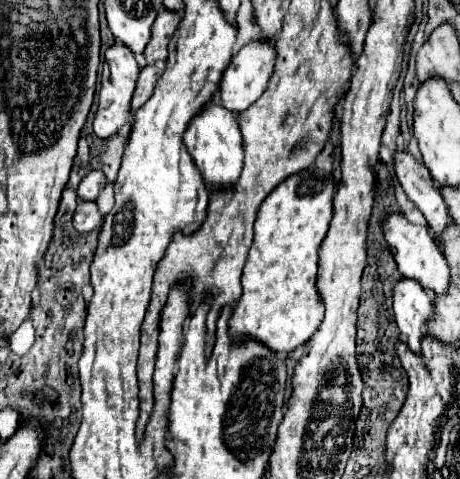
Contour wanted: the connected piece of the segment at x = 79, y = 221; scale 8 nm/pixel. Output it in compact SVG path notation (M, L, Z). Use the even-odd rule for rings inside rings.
M80 202L74 212L72 224L78 232L92 232L94 228L98 228L102 224L102 214L98 212L96 202Z

